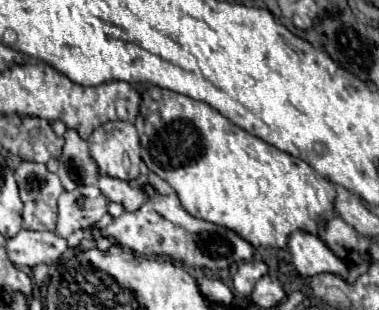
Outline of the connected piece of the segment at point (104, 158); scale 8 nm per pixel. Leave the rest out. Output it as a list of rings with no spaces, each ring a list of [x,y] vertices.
[[[114,120],[98,126],[88,138],[88,150],[100,174],[130,182],[140,174],[140,140],[132,122]]]

